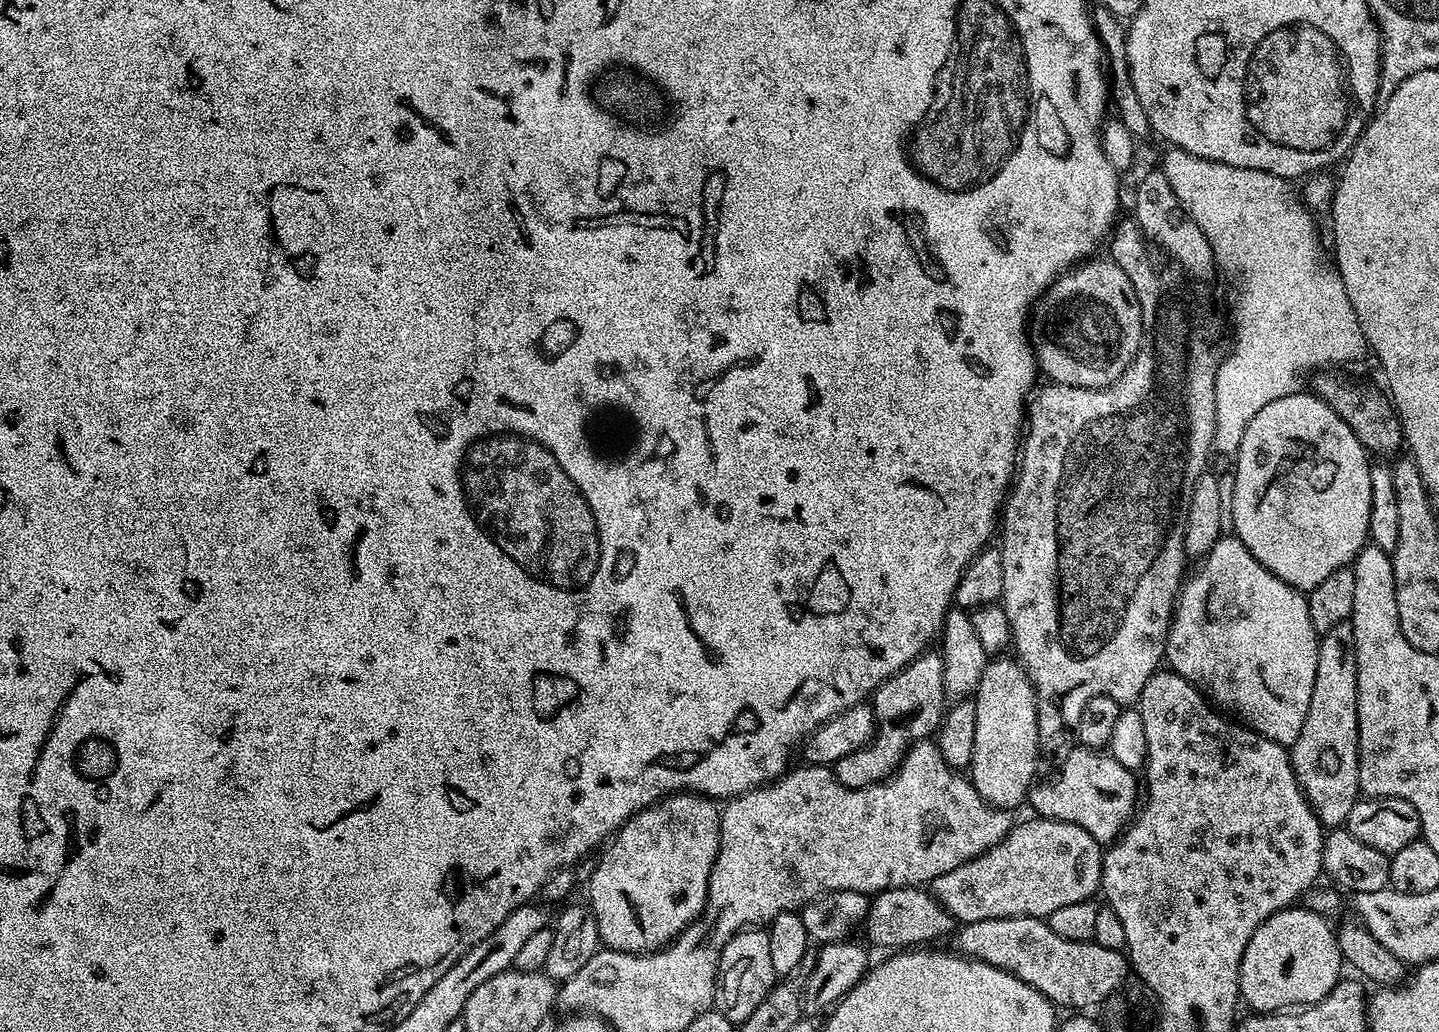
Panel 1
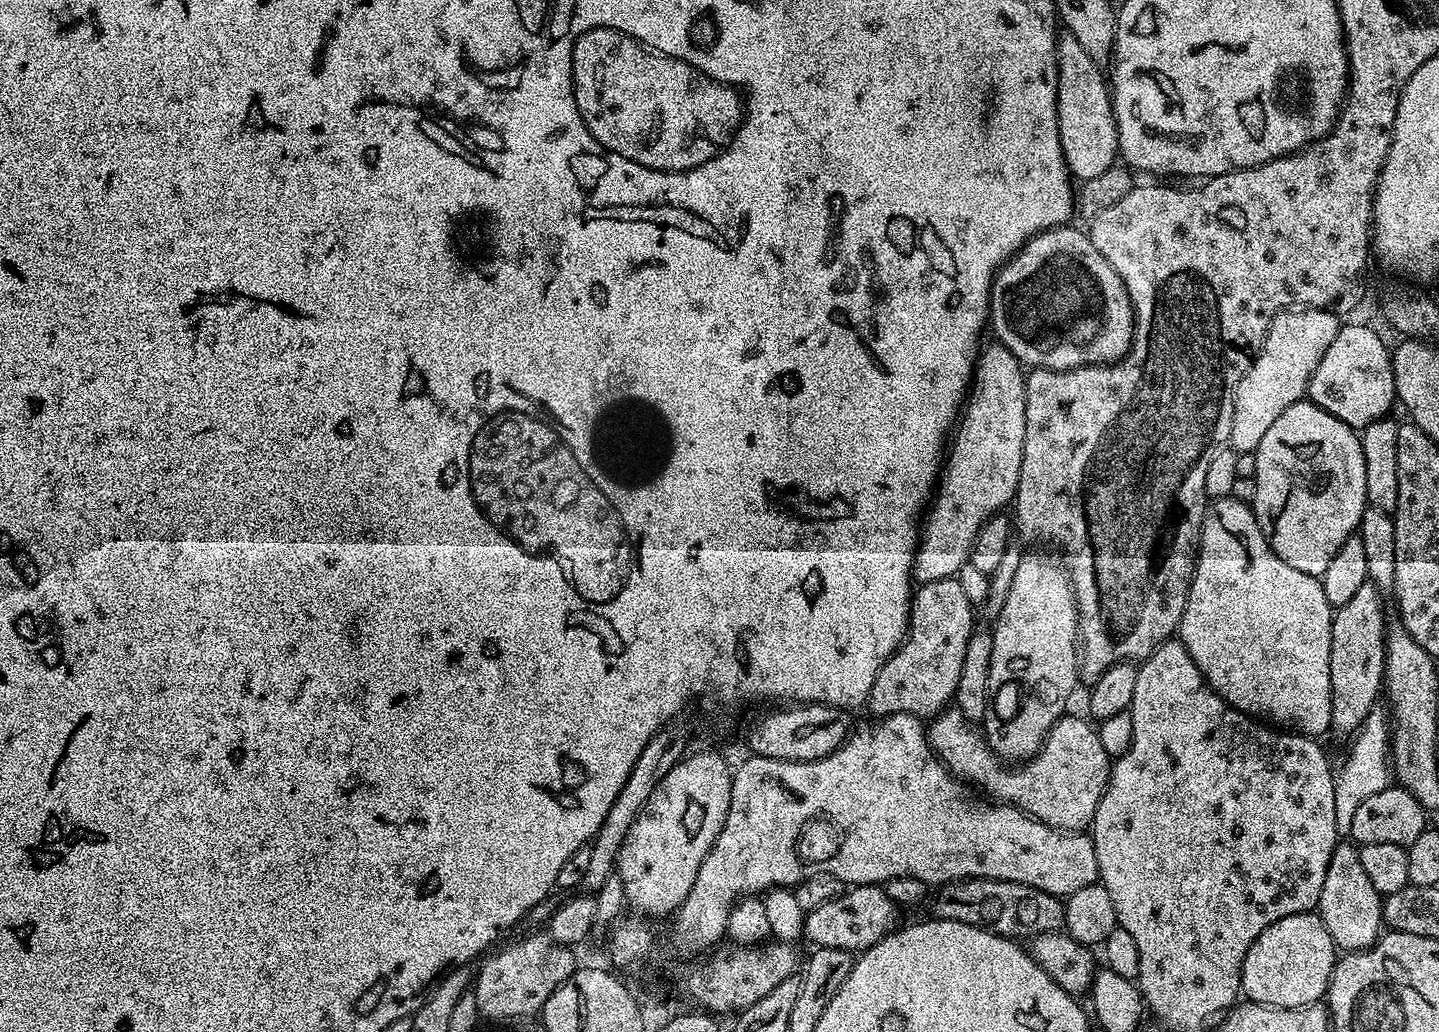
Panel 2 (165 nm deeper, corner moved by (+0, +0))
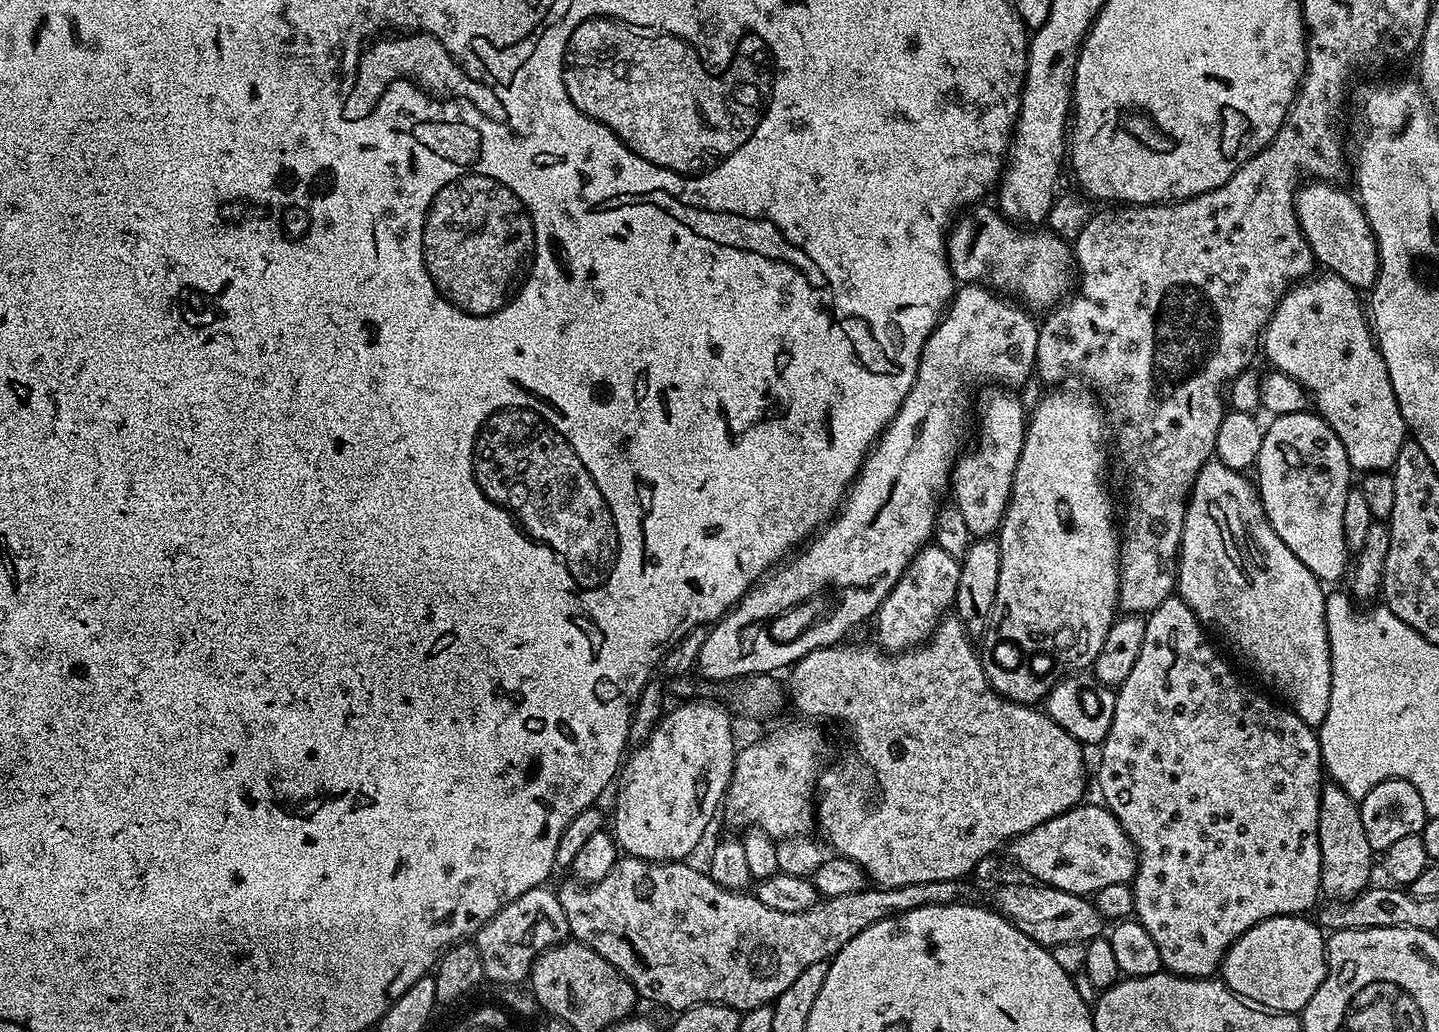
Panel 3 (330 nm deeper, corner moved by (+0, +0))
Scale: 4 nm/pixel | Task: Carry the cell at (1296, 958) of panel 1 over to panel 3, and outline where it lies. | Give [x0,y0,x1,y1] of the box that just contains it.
[1222,915,1326,1014]

